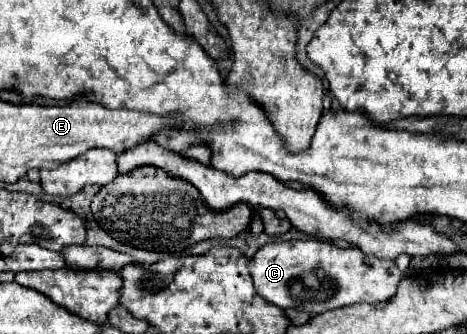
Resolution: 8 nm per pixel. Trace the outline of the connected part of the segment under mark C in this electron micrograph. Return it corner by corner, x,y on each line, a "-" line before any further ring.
327,240
269,242
257,250
247,268
259,296
281,310
295,308
313,316
359,302
387,302
403,278
393,260
381,260
357,248
337,248

